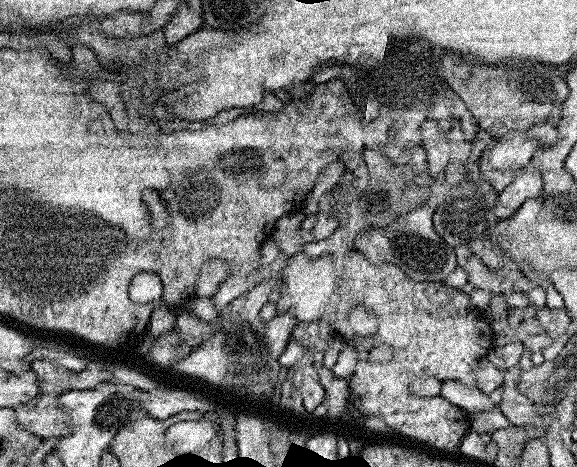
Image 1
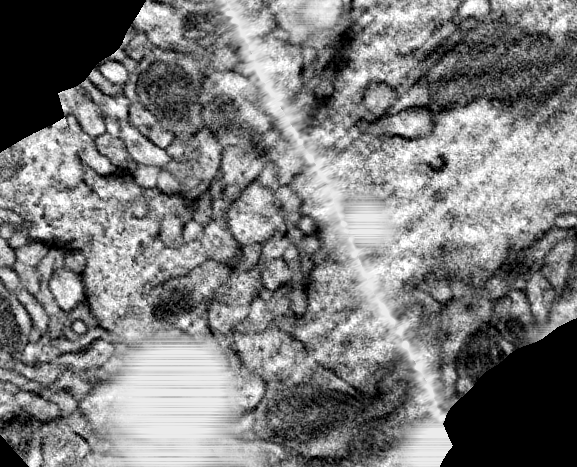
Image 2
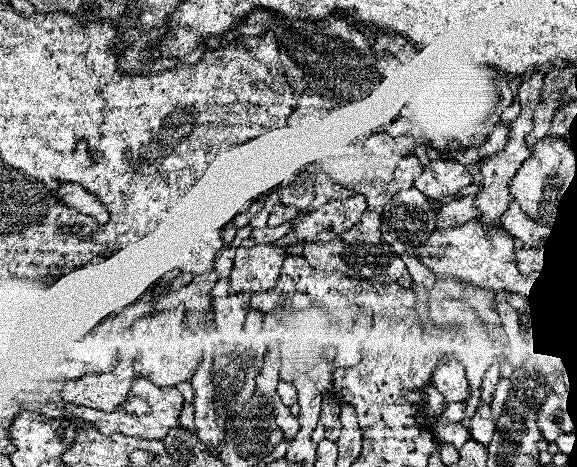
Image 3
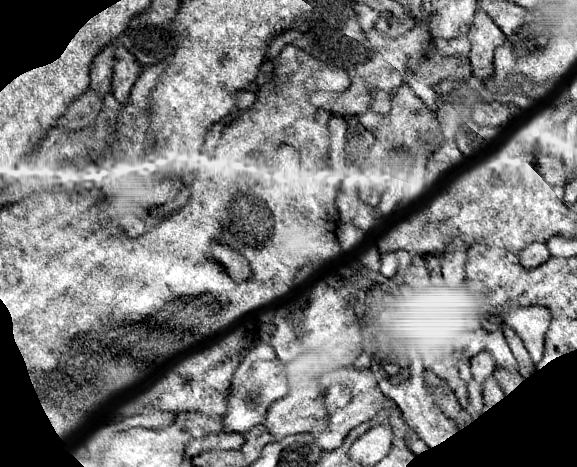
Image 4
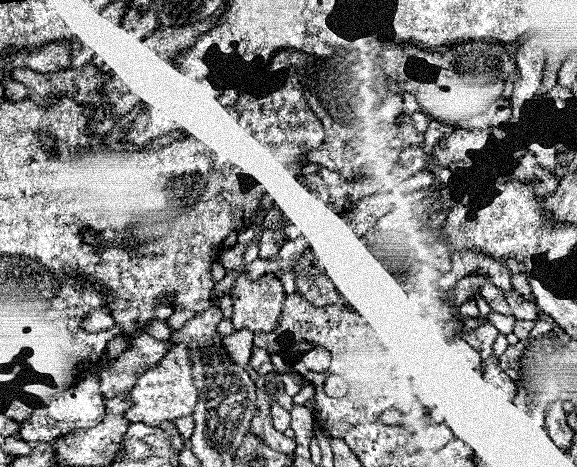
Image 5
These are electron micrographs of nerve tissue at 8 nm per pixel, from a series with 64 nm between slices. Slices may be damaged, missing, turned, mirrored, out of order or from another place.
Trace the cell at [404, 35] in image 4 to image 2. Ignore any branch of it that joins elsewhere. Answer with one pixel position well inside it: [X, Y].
[243, 388]

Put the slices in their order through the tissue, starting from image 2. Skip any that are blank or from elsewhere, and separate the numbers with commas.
2, 3, 5, 1, 4

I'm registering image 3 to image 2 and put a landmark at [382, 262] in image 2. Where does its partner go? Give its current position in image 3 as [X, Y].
[175, 100]

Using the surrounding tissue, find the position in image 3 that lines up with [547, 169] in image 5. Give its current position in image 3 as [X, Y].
[531, 213]

